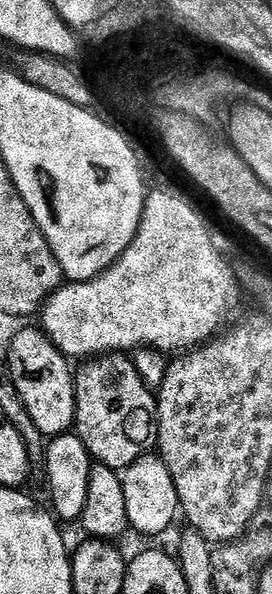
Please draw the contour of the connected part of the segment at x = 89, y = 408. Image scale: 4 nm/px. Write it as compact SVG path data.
M109 354L85 363L81 372L74 376L76 385L76 423L74 434L86 446L93 461L107 468L123 470L145 455L153 447L156 432L156 402L153 389L140 377L137 365L131 359L120 354Z

